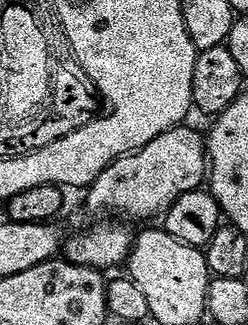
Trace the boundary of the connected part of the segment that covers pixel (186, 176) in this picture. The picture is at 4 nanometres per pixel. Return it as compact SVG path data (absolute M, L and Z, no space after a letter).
M189 126L171 128L166 134L154 138L145 148L133 152L131 156L120 156L87 189L88 208L92 212L109 212L112 216L125 216L128 220L148 220L167 213L178 198L187 192L195 192L205 183L208 174L208 154L206 140Z

